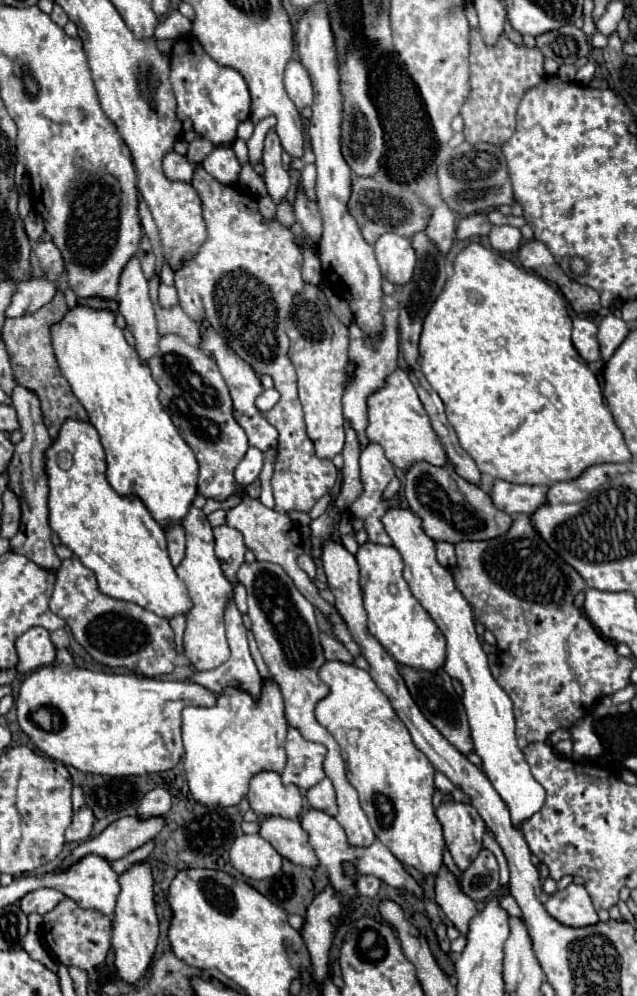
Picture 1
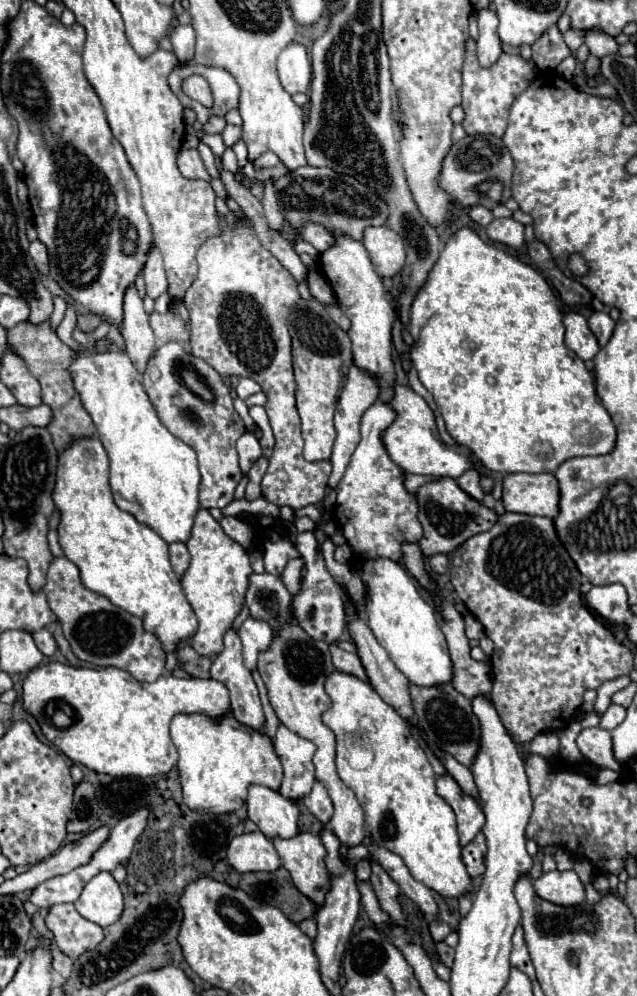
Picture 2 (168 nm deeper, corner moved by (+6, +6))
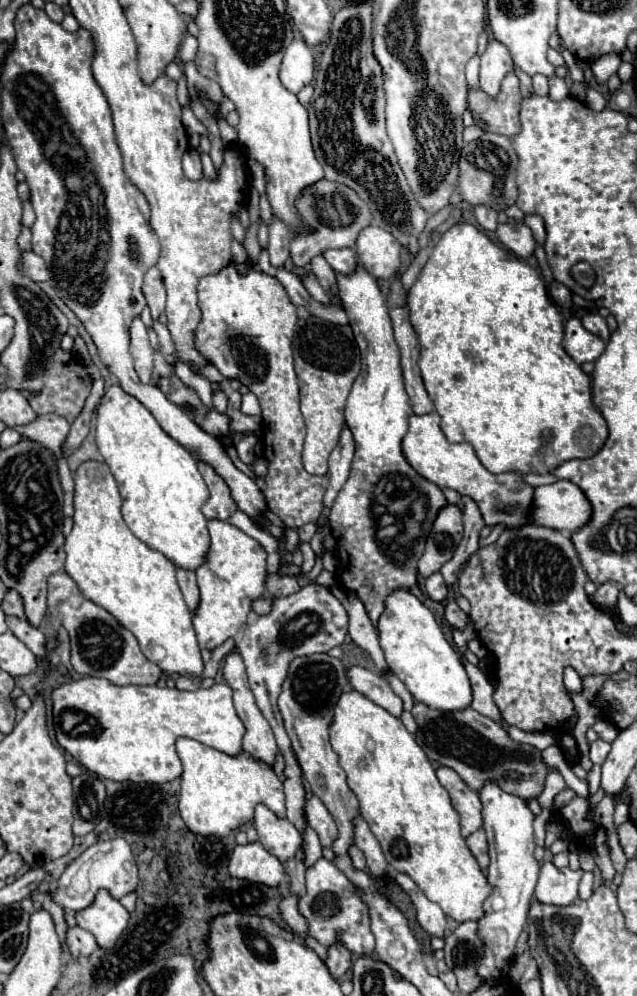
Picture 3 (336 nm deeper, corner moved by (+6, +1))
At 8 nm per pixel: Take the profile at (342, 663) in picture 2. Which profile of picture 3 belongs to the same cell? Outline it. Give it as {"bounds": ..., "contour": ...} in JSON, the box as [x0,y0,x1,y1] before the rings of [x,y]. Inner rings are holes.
{"bounds":[347,665,401,717],"contour":[[[353,665],[347,669],[347,677],[355,691],[363,693],[367,699],[371,699],[379,707],[387,709],[391,715],[395,715],[395,717],[401,715],[401,699],[391,691],[389,683],[379,673]]]}

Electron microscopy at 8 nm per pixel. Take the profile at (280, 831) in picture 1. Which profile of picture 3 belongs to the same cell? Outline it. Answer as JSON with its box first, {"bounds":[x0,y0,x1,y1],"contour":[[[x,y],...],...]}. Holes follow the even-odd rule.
{"bounds":[299,857,375,955],"contour":[[[321,857],[315,865],[307,867],[305,873],[307,889],[299,897],[299,913],[307,919],[309,935],[315,937],[321,945],[329,947],[335,943],[335,935],[341,933],[343,945],[357,955],[371,955],[375,949],[375,939],[369,929],[367,905],[359,899],[355,885],[335,867],[333,861]]]}

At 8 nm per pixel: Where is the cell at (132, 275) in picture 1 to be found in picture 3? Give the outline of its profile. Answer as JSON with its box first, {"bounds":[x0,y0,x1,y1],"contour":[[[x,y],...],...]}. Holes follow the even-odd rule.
{"bounds":[131,317,153,383],"contour":[[[135,317],[131,323],[131,355],[135,361],[135,371],[141,383],[151,383],[153,371],[153,347],[147,337],[147,327],[143,325],[141,317]]]}

